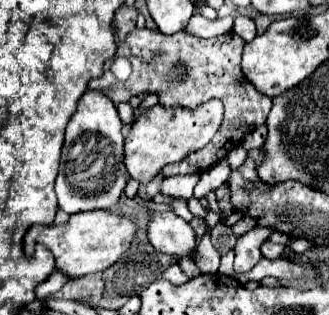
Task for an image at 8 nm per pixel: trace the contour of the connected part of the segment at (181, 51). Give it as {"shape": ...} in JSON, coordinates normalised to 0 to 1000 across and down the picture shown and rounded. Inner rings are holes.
{"shape":[[[410,92],[386,111],[380,130],[356,137],[356,181],[386,181],[404,206],[404,232],[386,257],[356,257],[331,213],[319,213],[313,244],[283,251],[271,263],[271,283],[313,289],[350,333],[368,321],[392,321],[410,302],[429,295],[471,295],[465,276],[495,276],[495,314],[544,314],[544,295],[532,302],[532,283],[550,270],[556,244],[556,340],[587,340],[593,327],[629,327],[635,314],[672,314],[684,333],[684,371],[672,390],[666,422],[653,429],[653,448],[629,467],[629,486],[581,486],[562,498],[556,517],[544,517],[544,537],[495,537],[502,562],[520,556],[574,556],[574,549],[617,549],[635,530],[647,530],[666,498],[666,473],[684,467],[684,486],[720,460],[733,460],[739,435],[751,422],[769,422],[787,397],[805,390],[812,359],[824,346],[824,308],[793,302],[733,232],[733,162],[745,149],[745,130],[714,105],[690,98],[678,111],[641,117],[641,124],[605,124],[587,111],[556,111],[556,98],[526,111],[495,111],[483,98],[459,92]]]}

